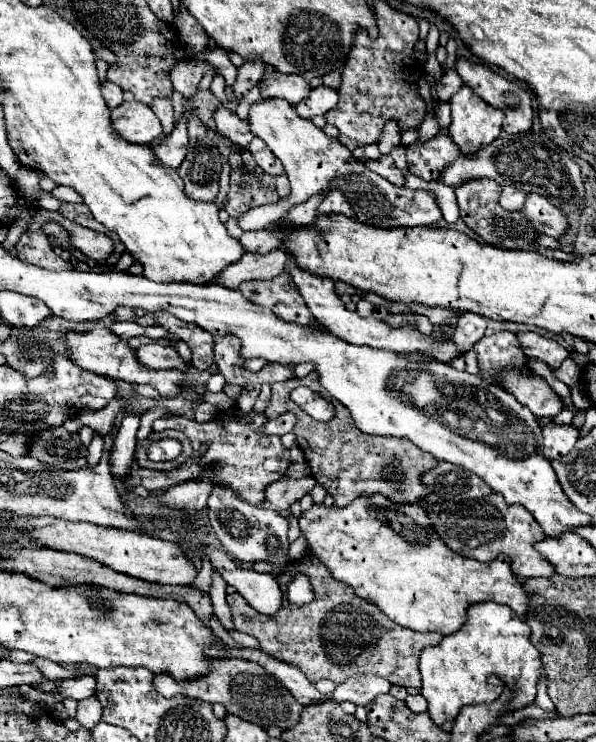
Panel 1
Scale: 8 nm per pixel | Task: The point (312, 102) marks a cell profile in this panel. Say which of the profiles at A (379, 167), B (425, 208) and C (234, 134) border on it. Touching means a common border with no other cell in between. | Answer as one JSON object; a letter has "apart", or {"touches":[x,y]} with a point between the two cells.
{"A":"apart","B":{"touches":[299,115]},"C":"apart"}

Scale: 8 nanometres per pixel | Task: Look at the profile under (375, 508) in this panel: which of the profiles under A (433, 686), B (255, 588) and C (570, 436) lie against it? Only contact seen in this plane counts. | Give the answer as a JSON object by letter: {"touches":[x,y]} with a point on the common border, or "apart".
{"A":{"touches":[482,602]},"B":"apart","C":"apart"}

